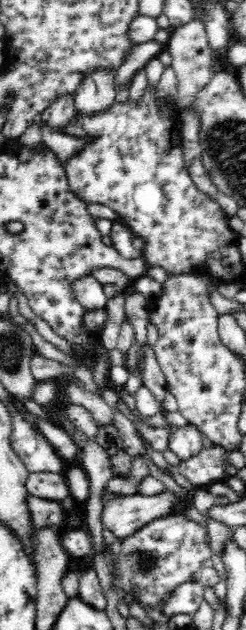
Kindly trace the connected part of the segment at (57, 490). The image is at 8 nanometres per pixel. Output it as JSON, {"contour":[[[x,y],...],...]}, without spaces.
{"contour":[[[30,472],[26,477],[27,493],[31,496],[58,502],[70,496],[69,483],[64,475]]]}

